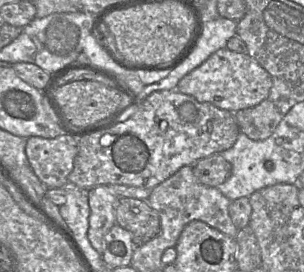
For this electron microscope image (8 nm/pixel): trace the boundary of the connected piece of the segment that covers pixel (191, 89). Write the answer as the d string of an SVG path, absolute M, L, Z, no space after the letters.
M226 47L211 54L201 65L185 75L176 90L193 96L199 102L209 102L232 113L257 105L272 87L272 78L248 53L236 53Z

